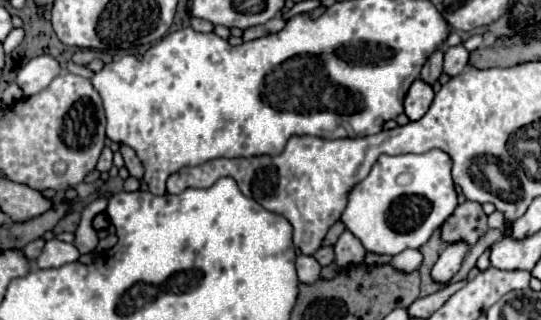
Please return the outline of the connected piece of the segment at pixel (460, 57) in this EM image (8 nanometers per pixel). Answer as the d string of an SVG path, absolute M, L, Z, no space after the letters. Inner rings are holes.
M459 44L459 46L447 48L447 50L443 52L443 58L445 58L445 74L457 76L463 68L467 68L469 52L465 50L463 44Z

